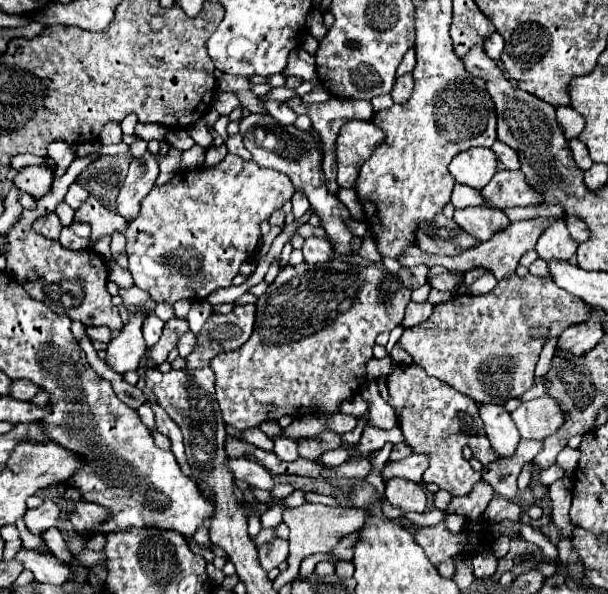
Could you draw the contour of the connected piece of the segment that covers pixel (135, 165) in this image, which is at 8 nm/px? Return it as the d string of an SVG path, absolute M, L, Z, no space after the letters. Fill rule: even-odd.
M149 151L141 157L133 157L129 173L121 193L117 197L117 213L125 219L135 219L139 211L139 201L153 189L159 175L159 163Z

